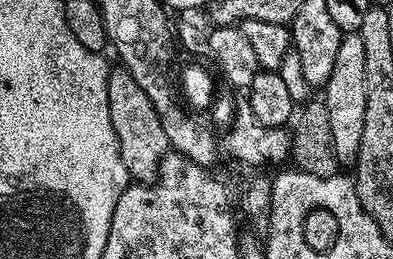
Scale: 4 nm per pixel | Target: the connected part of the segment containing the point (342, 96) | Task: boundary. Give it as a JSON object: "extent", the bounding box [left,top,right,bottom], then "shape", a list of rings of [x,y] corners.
{"extent":[323,32,367,167],"shape":[[[359,32],[344,35],[335,55],[331,80],[323,87],[323,101],[331,123],[331,148],[335,150],[338,167],[356,167],[359,144],[363,141],[363,116],[367,112],[367,71],[365,71],[363,36]]]}

